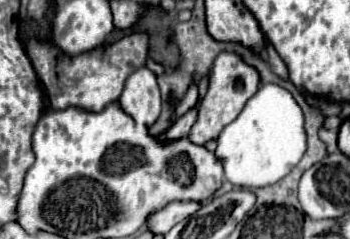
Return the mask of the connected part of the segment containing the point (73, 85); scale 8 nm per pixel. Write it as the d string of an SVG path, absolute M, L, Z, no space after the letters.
M133 32L117 40L115 44L101 46L97 50L91 50L87 54L79 54L75 58L65 56L59 48L47 42L27 42L27 54L39 74L39 80L43 82L47 90L47 98L51 102L51 108L63 110L69 106L81 106L91 112L103 110L107 104L119 100L125 80L147 64L149 60L149 34L145 32Z

